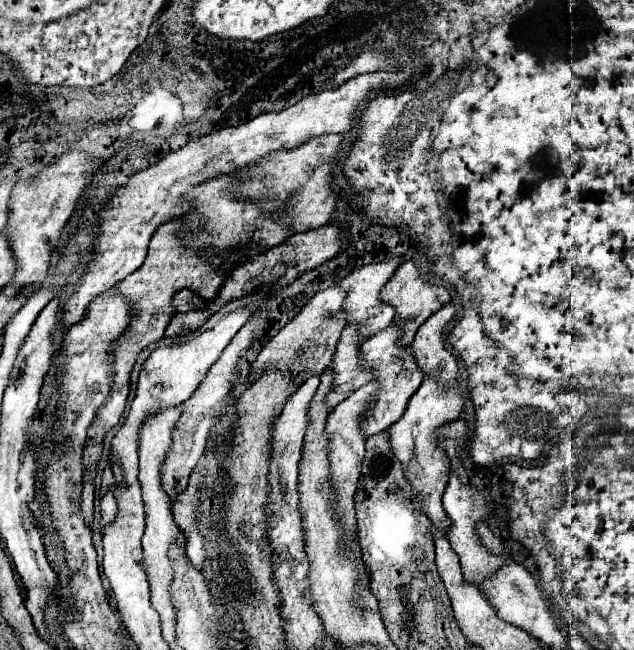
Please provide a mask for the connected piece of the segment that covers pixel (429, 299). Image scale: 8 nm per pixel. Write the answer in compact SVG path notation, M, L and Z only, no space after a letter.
M404 261L396 273L392 273L392 279L388 281L388 285L384 285L384 289L380 291L380 301L384 301L384 305L392 305L396 309L396 317L394 323L404 331L404 335L400 337L400 347L406 347L412 343L418 327L432 315L436 313L440 307L444 307L446 303L450 303L450 293L446 287L442 285L434 285L430 281L426 281L424 277L418 277L418 265L414 261Z

